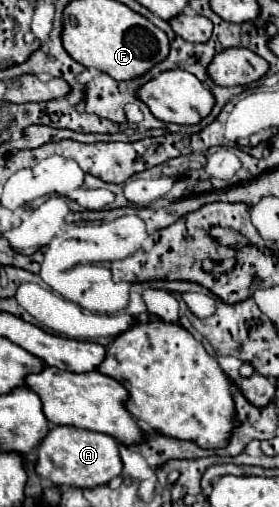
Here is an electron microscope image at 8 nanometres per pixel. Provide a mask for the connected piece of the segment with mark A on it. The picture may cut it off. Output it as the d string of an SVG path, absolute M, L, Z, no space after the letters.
M55 427L51 429L37 447L35 473L55 485L65 487L97 487L109 483L113 477L121 475L121 457L117 441L111 435L95 433L77 427Z

